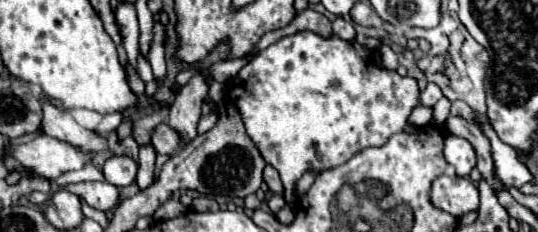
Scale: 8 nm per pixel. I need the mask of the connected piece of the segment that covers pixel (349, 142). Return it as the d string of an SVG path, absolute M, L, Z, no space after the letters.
M311 31L295 33L259 51L239 71L237 79L229 83L227 97L239 107L245 129L259 147L263 159L279 171L287 203L295 201L295 187L305 171L333 169L365 147L383 145L391 135L407 127L411 109L419 105L415 79L399 77L395 71L375 65L367 49L363 49L363 45L355 39L341 41L335 35L331 39L323 39Z

